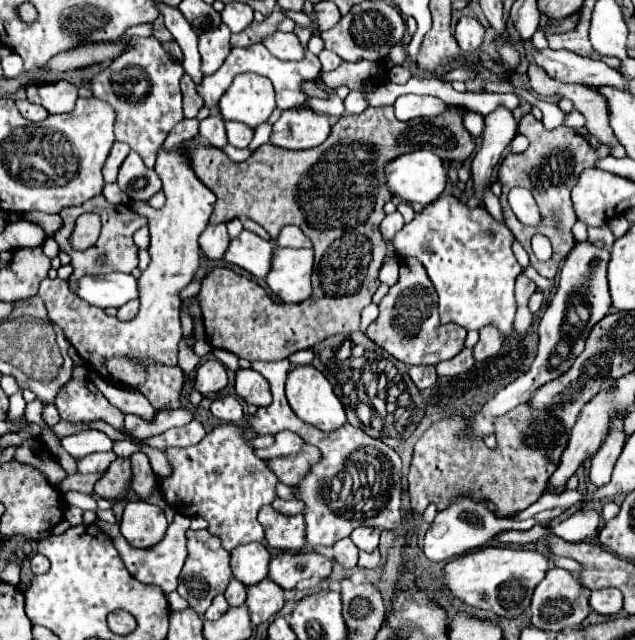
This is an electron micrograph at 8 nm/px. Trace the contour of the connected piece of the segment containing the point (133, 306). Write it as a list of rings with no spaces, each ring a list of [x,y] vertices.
[[[133,299],[133,301],[125,303],[125,305],[119,309],[117,317],[119,317],[121,321],[129,321],[129,319],[133,319],[133,317],[137,315],[137,311],[139,311],[139,299]]]

